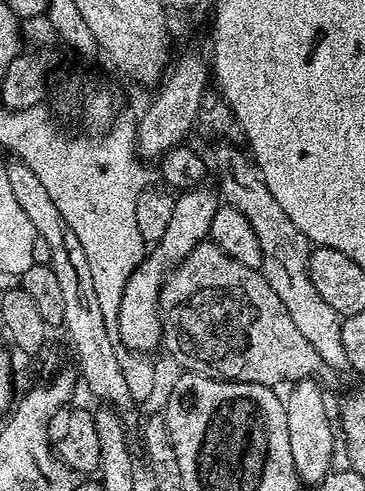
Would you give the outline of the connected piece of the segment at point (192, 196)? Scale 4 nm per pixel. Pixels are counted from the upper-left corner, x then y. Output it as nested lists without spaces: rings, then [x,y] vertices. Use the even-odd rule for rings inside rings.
[[[208,185],[189,187],[174,198],[174,209],[170,221],[166,224],[166,233],[145,254],[144,259],[134,269],[122,293],[121,308],[118,309],[117,333],[121,344],[129,352],[151,353],[161,346],[164,338],[164,326],[160,320],[160,290],[164,277],[170,268],[185,259],[193,249],[209,238],[214,221],[214,213],[222,205],[222,199]],[[124,343],[125,345],[124,345]]]

